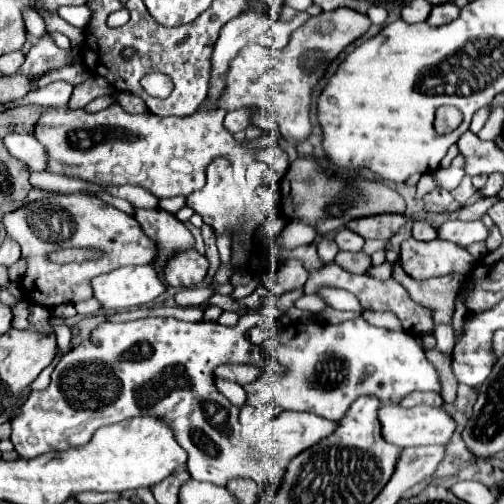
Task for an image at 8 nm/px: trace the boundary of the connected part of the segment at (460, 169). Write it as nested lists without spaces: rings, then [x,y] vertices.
[[[459,153],[459,155],[453,159],[453,163],[451,163],[449,169],[439,169],[437,173],[432,173],[431,175],[439,181],[439,187],[449,189],[449,191],[455,189],[455,187],[461,183],[463,175],[465,175],[465,157]]]

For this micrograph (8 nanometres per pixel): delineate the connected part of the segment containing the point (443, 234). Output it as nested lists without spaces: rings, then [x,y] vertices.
[[[447,221],[437,229],[437,237],[443,241],[457,243],[461,247],[467,247],[475,241],[487,239],[487,227],[481,221],[465,223],[465,221]]]

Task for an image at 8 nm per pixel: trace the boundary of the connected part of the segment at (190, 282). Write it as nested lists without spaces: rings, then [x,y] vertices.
[[[191,249],[191,251],[177,253],[173,259],[169,259],[163,269],[163,277],[171,287],[185,289],[185,287],[199,285],[205,279],[207,271],[209,271],[207,257]]]

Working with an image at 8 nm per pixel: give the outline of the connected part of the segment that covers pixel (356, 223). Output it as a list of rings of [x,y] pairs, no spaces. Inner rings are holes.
[[[381,213],[373,217],[361,217],[347,223],[347,227],[359,233],[363,239],[383,239],[389,241],[409,219],[399,213]]]

